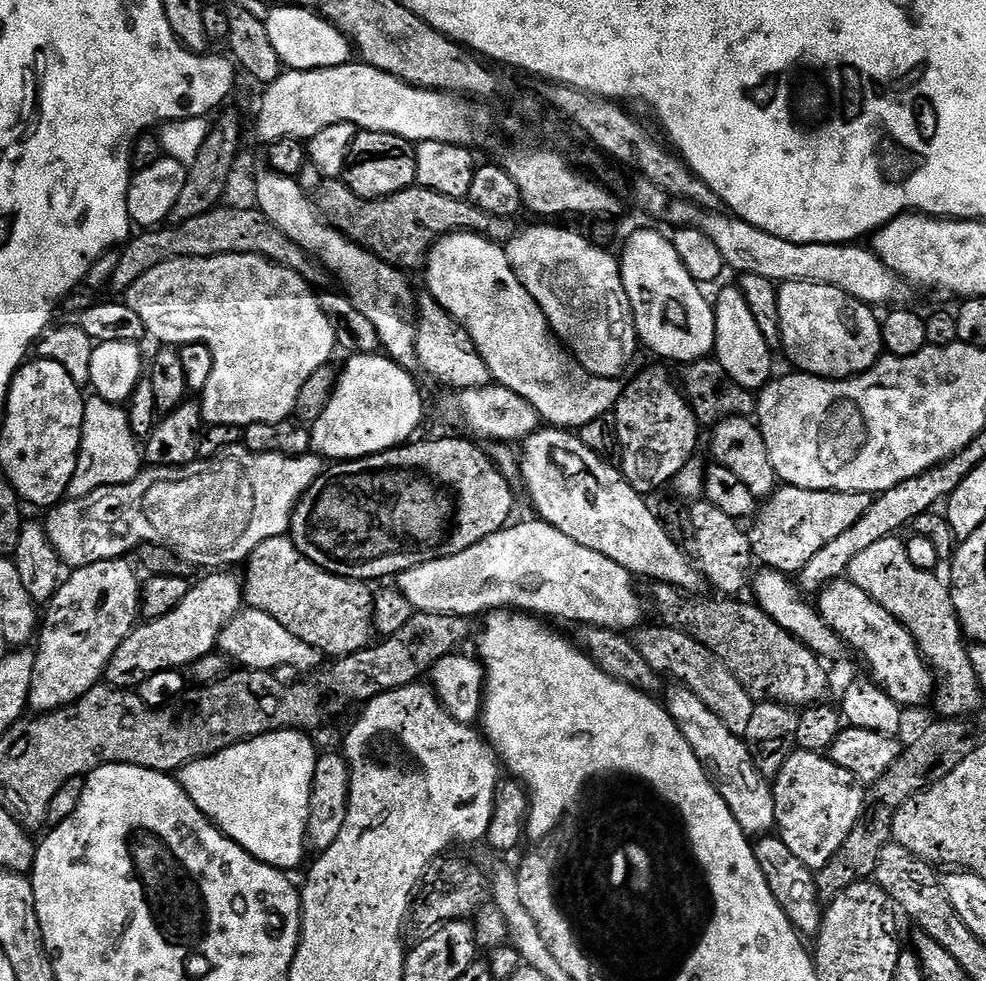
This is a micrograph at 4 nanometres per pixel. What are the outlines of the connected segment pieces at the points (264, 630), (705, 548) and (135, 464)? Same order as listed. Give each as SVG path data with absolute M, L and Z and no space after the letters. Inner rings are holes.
M245 607L222 630L218 648L231 663L232 660L236 663L233 665L244 670L266 672L292 664L297 673L308 674L322 664L322 653L317 648L294 638L294 634L290 634L290 630L282 626L282 622L270 618L270 614L250 607Z
M699 499L693 501L690 506L691 517L693 519L694 532L695 532L695 557L698 561L698 566L704 574L705 581L712 587L712 585L724 596L736 596L736 594L743 590L747 580L749 583L752 569L750 564L754 562L752 554L752 546L749 542L747 531L739 524L739 521L730 518L728 514L723 513L706 499Z
M98 395L85 399L78 466L74 470L74 478L68 487L68 496L71 499L77 500L99 488L114 486L115 484L125 484L135 478L141 470L142 444L130 430L130 418L127 411L121 405L106 402Z

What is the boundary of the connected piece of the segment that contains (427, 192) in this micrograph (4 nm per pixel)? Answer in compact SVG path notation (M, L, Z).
M311 166L305 168L298 179L312 205L326 217L329 224L401 270L423 269L433 246L452 232L479 232L490 240L507 242L518 231L515 219L486 214L467 198L450 198L429 188L413 186L381 200L367 200L354 194L343 179L327 176Z

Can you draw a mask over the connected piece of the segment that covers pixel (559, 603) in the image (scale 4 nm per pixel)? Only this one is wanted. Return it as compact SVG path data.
M531 519L521 524L509 523L501 532L490 534L490 538L482 538L482 542L470 546L470 550L462 550L462 554L450 554L422 562L401 572L395 577L395 587L400 589L415 611L430 614L458 614L476 618L476 615L479 617L493 610L509 608L540 618L551 618L553 621L573 620L576 626L609 628L625 634L631 633L631 628L639 629L645 623L646 604L644 600L640 601L637 581L632 573L618 566L614 558L606 558L606 554L598 554L598 550L589 550L587 546L574 542L574 538L562 534L562 530L550 526L545 520Z

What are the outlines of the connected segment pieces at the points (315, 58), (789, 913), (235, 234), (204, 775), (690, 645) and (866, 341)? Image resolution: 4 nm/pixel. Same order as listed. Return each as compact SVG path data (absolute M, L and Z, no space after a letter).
M293 6L293 8L273 7L266 21L270 42L278 50L278 58L285 69L297 72L317 72L319 68L337 68L349 63L354 56L354 45L319 12Z
M769 834L759 837L755 841L754 847L758 858L758 866L762 866L762 874L766 878L766 886L770 886L770 894L774 894L774 902L778 902L778 906L782 906L786 918L795 926L801 937L815 938L820 933L820 924L824 921L825 905L822 903L820 891L816 885L816 872L814 869L806 866L806 862L800 861L790 851L790 846L786 846L786 842L780 840L779 835Z
M249 206L249 208L224 207L211 208L206 214L198 214L198 218L172 222L167 226L157 227L155 230L141 231L139 233L141 236L139 234L133 235L123 245L120 252L120 265L113 272L110 283L111 290L120 292L116 294L127 293L128 288L134 286L134 282L138 282L138 278L142 278L142 274L150 274L150 270L154 270L154 266L162 266L162 262L170 262L178 258L214 258L222 254L258 254L262 258L273 260L275 264L281 264L284 268L294 270L302 279L313 286L319 286L319 284L330 280L328 269L302 246L298 246L298 242L286 238L286 234L282 234L282 230L278 230L278 226L274 226L274 222L270 222L270 218L266 218L266 214L262 214L259 208L255 206Z
M288 728L284 732L271 732L253 740L243 740L241 744L222 750L217 756L207 756L190 762L178 773L184 793L202 810L225 836L242 850L246 850L256 860L271 868L289 870L296 868L304 860L310 818L310 794L314 782L314 766L318 748L312 745L307 731Z
M665 626L648 627L643 627L636 634L637 637L635 635L634 643L651 668L662 676L674 676L672 678L677 683L683 684L701 698L732 734L742 738L756 705L748 692L742 688L742 684L713 653L684 632Z
M790 282L778 288L778 314L780 315L780 344L792 359L793 369L809 376L847 378L868 371L882 356L880 338L881 321L869 305L834 286L814 282Z

